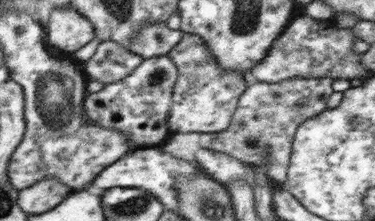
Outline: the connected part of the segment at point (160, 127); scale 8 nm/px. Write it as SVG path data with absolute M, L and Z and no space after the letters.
M167 55L144 59L128 77L107 84L98 92L86 94L87 120L95 125L107 126L107 129L116 129L124 135L128 135L128 139L137 148L159 146L169 133L168 116L172 107L172 93L177 79L177 66L167 58Z

